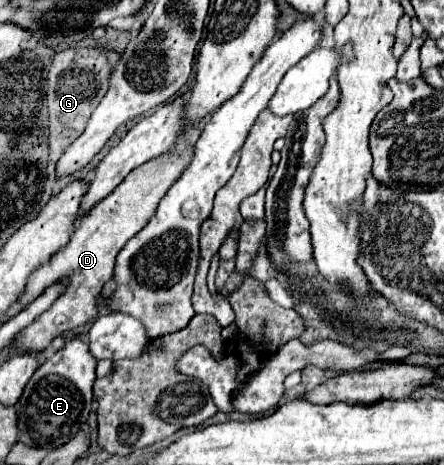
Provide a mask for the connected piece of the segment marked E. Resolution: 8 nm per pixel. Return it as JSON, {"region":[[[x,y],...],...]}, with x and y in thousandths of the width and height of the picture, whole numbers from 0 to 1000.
{"region":[[[162,725],[140,751],[104,772],[68,824],[54,832],[50,858],[36,867],[41,884],[41,948],[68,961],[135,961],[153,953],[194,910],[207,871],[207,828],[216,815],[216,772],[203,763],[198,738],[185,725]]]}

